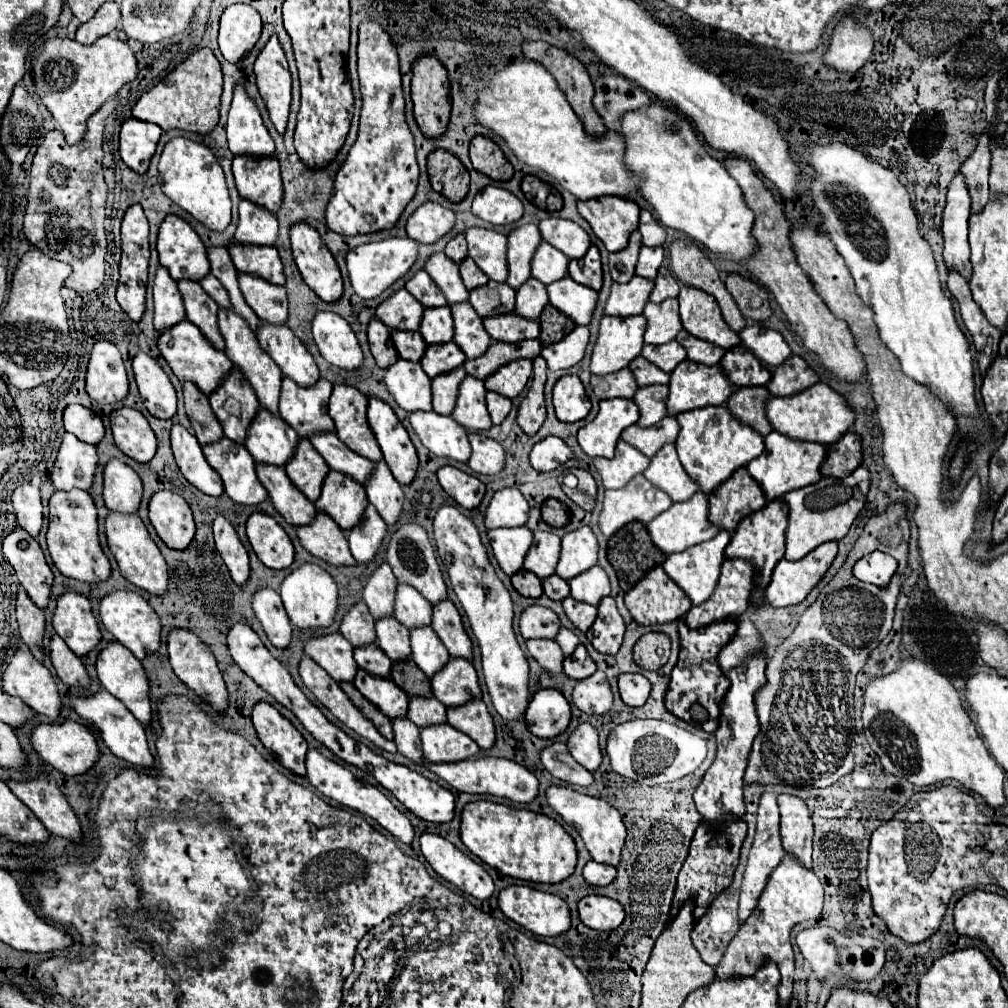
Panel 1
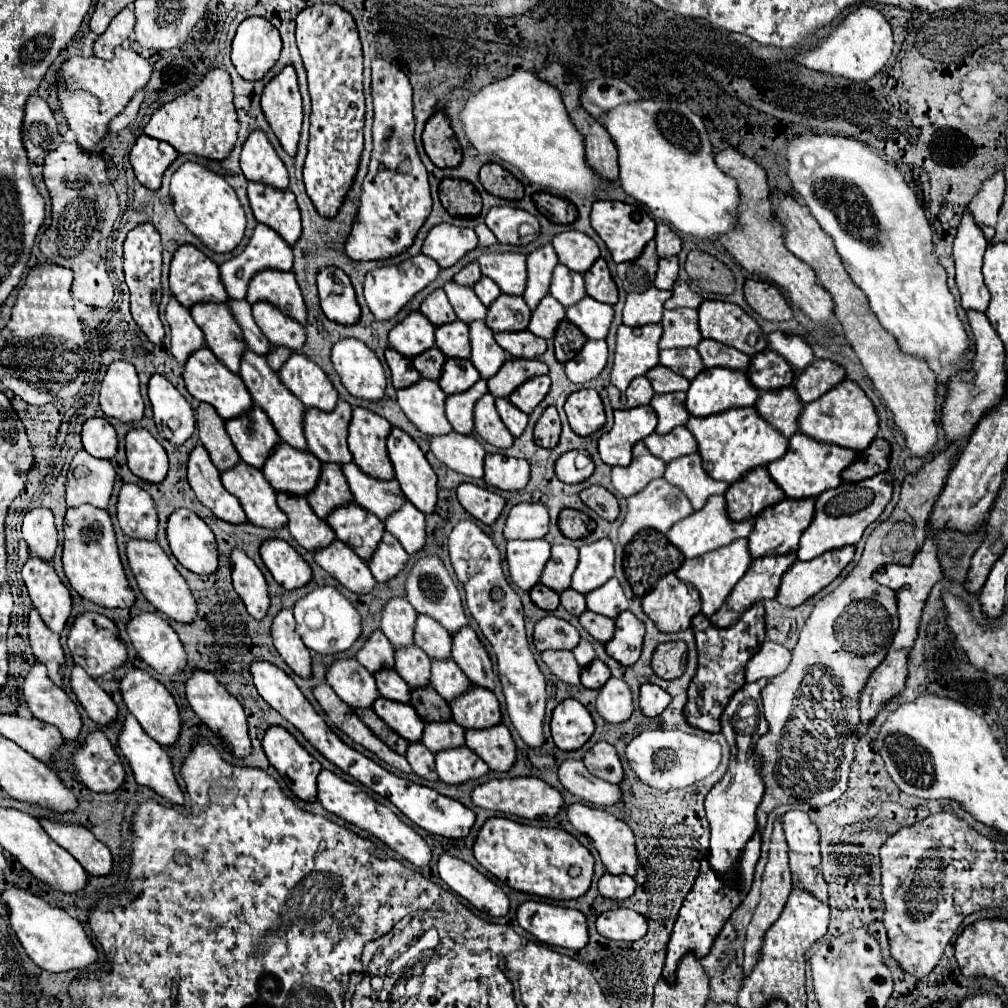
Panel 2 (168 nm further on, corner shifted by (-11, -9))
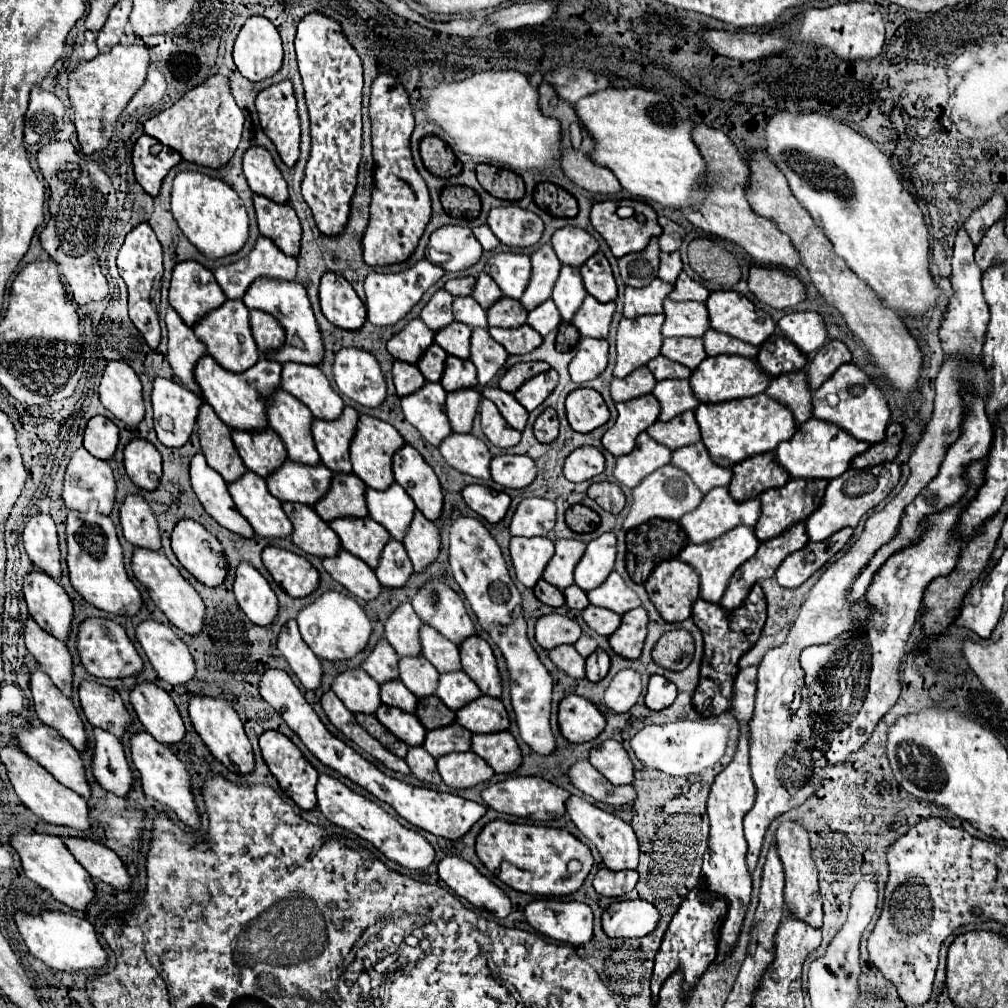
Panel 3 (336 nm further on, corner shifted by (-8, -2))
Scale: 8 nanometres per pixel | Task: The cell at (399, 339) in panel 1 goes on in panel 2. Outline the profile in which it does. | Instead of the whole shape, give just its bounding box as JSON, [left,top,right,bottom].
[412,346,446,380]

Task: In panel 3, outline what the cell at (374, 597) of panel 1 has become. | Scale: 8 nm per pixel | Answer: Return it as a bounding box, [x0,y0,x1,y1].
[385,603,421,657]

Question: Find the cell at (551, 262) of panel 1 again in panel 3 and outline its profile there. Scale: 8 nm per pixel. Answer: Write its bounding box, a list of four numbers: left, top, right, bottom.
[553,265,587,321]

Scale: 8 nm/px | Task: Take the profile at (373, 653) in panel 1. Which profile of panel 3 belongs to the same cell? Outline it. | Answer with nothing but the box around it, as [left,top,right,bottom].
[381,679,417,713]

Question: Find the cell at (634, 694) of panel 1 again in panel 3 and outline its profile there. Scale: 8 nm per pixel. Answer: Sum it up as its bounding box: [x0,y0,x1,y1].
[645,675,677,711]

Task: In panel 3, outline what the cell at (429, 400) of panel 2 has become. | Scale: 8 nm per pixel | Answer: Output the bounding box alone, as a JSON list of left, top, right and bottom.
[401,381,451,445]

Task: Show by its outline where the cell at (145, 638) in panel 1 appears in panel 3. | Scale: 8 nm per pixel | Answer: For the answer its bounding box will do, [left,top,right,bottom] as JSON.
[135,619,195,685]

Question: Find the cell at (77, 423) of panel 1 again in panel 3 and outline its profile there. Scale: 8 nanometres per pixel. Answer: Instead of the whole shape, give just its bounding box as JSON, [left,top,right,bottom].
[83,415,119,459]

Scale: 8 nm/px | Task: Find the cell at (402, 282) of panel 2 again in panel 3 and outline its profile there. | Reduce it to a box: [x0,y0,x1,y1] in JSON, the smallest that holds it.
[365,259,443,327]

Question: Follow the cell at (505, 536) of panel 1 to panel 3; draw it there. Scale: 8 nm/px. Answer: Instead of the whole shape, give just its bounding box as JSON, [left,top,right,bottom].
[509,537,555,589]

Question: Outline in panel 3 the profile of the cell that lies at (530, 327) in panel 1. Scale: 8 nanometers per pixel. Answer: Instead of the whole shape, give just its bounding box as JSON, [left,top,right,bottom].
[489,325,543,355]

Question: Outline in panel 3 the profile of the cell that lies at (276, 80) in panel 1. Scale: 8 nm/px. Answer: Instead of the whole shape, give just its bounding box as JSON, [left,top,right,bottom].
[257,79,299,167]

